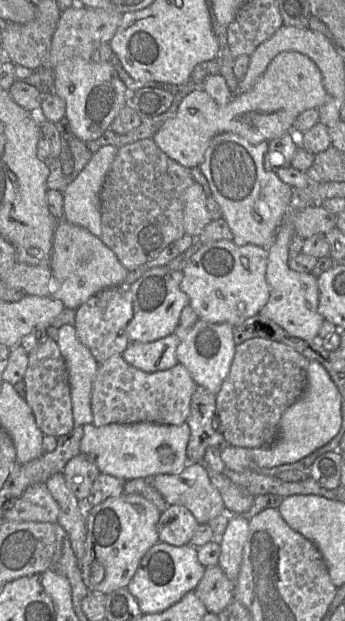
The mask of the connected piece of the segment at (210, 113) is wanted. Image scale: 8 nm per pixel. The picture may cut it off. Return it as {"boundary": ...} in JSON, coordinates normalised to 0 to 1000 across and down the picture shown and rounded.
{"boundary":[[[829,82],[783,100],[728,143],[678,151],[652,171],[635,171],[591,143],[545,150],[528,159],[510,187],[481,195],[441,222],[490,254],[554,272],[583,266],[623,217],[672,213],[728,232],[783,229],[843,213],[849,198],[878,179],[922,176],[954,156],[916,103],[875,85]]]}

